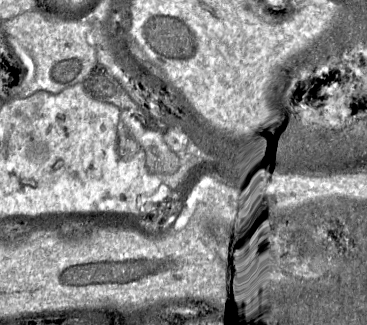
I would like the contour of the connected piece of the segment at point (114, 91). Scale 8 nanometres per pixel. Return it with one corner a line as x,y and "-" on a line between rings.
97,64
83,84
88,94
98,101
111,103
120,110
142,110
140,105
128,95
121,84
102,65

